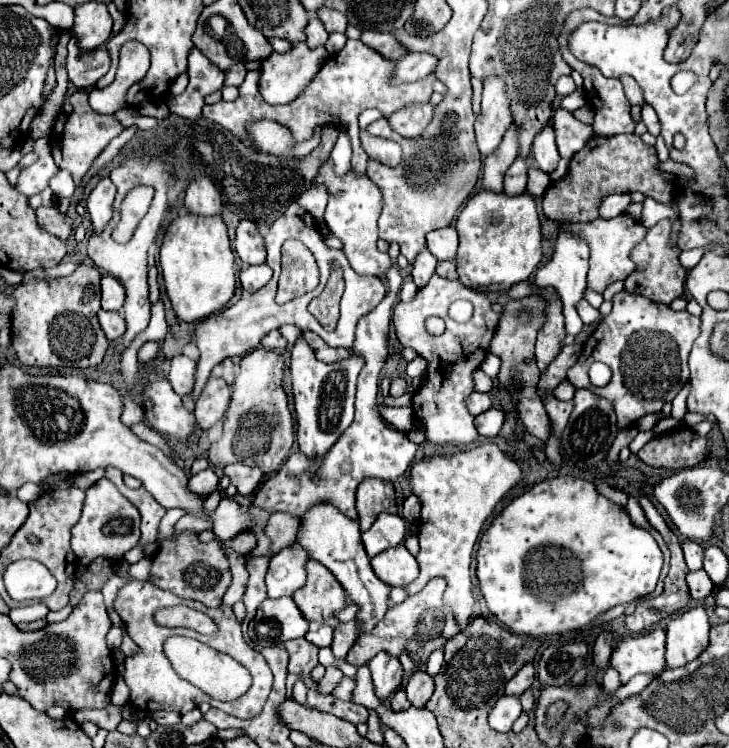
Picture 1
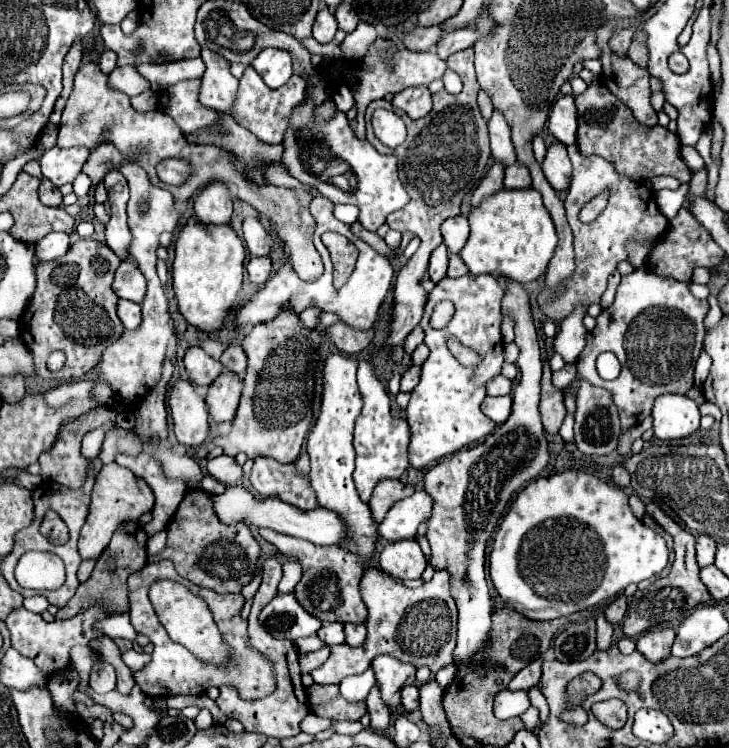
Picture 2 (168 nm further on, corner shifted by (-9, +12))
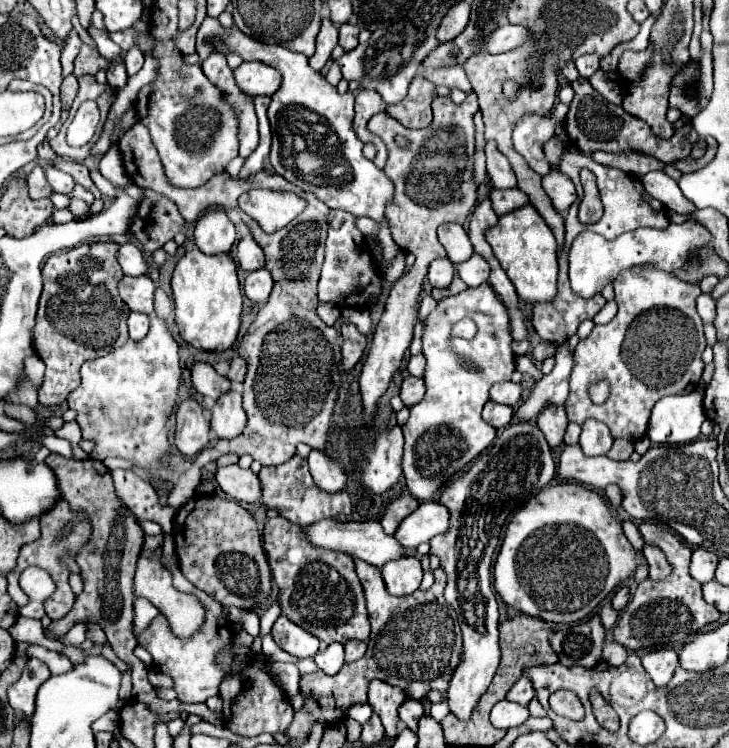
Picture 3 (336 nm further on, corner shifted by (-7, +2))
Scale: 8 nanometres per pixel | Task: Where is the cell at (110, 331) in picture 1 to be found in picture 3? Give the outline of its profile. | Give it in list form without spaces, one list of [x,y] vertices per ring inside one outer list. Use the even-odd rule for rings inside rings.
[[[131,312],[127,326],[129,326],[129,338],[141,340],[149,332],[149,316],[139,314],[139,312]]]

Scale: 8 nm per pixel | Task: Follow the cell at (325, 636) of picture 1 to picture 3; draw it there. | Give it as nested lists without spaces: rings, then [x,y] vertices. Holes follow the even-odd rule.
[[[329,644],[329,646],[325,646],[323,650],[319,650],[317,654],[315,654],[315,662],[317,662],[317,666],[325,672],[325,674],[337,674],[339,670],[341,670],[341,666],[345,664],[345,658],[343,658],[343,644]]]

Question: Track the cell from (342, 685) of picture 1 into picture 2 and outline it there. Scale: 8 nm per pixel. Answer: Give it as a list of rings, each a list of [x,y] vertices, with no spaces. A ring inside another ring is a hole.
[[[373,686],[371,694],[369,694],[369,698],[367,698],[367,712],[369,712],[369,716],[371,716],[371,728],[373,728],[375,732],[381,732],[381,730],[385,730],[385,728],[389,726],[391,714],[389,714],[387,706],[383,704],[377,686]]]

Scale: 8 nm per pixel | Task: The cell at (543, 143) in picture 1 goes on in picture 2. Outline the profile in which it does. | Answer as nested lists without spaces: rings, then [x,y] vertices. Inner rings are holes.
[[[555,142],[549,146],[547,156],[543,160],[543,174],[549,180],[549,184],[557,190],[563,192],[563,188],[567,190],[571,184],[571,176],[573,176],[573,166],[569,162],[569,156],[565,152],[565,146]]]

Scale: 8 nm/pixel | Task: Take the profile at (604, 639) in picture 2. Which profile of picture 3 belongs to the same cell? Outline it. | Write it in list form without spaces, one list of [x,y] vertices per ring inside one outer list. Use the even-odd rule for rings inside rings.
[[[605,602],[605,604],[603,604],[603,608],[601,608],[599,616],[601,616],[601,622],[603,622],[603,626],[605,626],[607,630],[615,626],[615,620],[617,620],[617,612],[611,608],[611,604],[609,604],[609,602]]]

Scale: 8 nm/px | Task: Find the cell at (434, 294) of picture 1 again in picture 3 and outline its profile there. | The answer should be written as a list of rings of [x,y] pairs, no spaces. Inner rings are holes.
[[[489,284],[443,298],[423,322],[423,354],[426,358],[423,380],[427,392],[421,402],[409,408],[411,416],[401,426],[405,434],[403,476],[409,492],[417,500],[433,498],[453,474],[463,470],[493,442],[495,428],[483,422],[481,410],[489,400],[489,388],[509,380],[515,370],[515,356],[509,348],[511,340],[507,310]],[[461,318],[471,318],[477,324],[473,340],[451,336],[453,324]],[[461,356],[469,356],[481,368],[481,374],[467,370]]]

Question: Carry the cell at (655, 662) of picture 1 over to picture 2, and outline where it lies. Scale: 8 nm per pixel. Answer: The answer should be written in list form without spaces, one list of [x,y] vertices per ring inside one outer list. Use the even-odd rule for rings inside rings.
[[[651,630],[645,632],[637,640],[637,650],[649,660],[649,662],[663,662],[671,654],[671,646],[675,640],[675,630]]]

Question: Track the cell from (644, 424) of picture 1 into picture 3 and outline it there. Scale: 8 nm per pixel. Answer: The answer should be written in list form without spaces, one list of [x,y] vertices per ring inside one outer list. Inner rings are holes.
[[[615,440],[613,448],[609,450],[609,458],[613,460],[629,460],[629,456],[633,454],[633,442],[629,440]]]

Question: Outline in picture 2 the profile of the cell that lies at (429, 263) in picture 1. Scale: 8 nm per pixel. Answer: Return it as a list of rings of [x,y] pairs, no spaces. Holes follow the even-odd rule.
[[[441,244],[433,250],[429,260],[429,276],[437,284],[447,274],[447,246]]]

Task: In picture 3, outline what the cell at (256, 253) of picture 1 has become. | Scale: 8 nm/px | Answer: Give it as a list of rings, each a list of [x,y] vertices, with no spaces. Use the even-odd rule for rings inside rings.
[[[251,234],[243,236],[237,244],[237,260],[239,260],[239,266],[247,272],[253,272],[253,270],[259,270],[265,266],[265,256],[263,256],[263,250],[257,246],[255,238]]]

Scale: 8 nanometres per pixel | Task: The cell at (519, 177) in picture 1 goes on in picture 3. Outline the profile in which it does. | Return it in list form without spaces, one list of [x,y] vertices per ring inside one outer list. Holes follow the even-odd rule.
[[[493,188],[489,198],[491,198],[493,210],[495,210],[497,216],[507,214],[511,210],[517,210],[519,206],[529,204],[527,194],[523,190],[519,190],[519,188],[509,188],[509,190],[497,190],[497,188]]]

